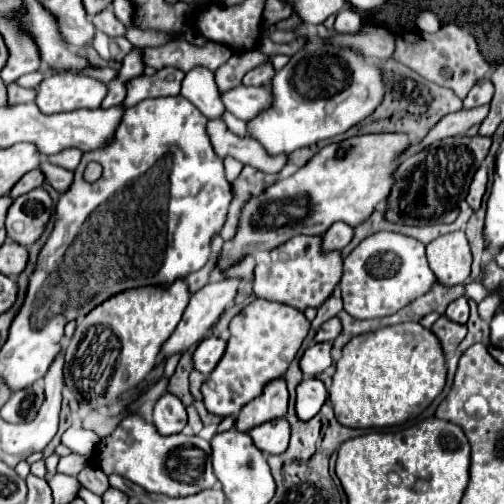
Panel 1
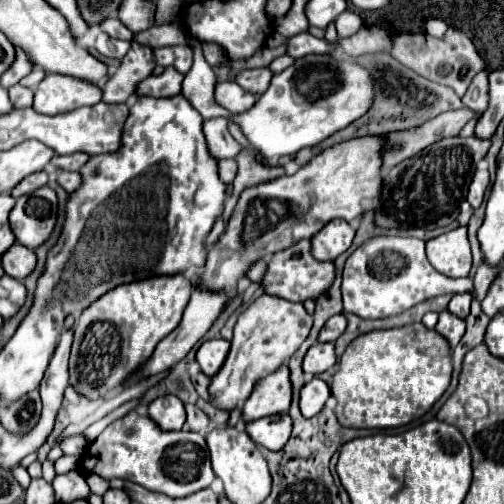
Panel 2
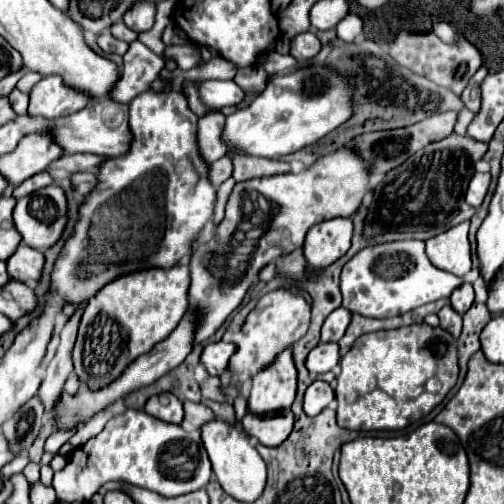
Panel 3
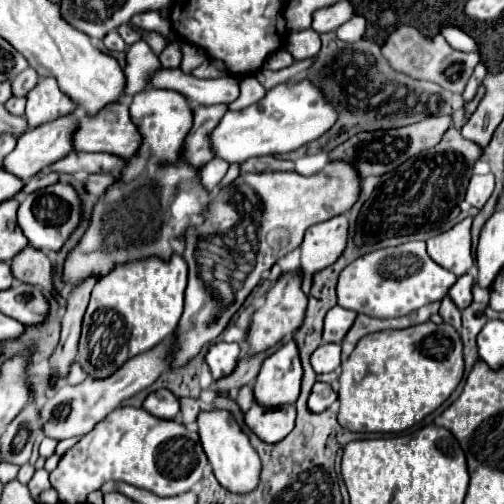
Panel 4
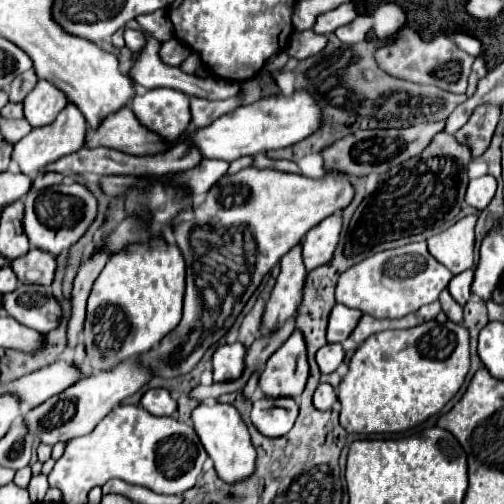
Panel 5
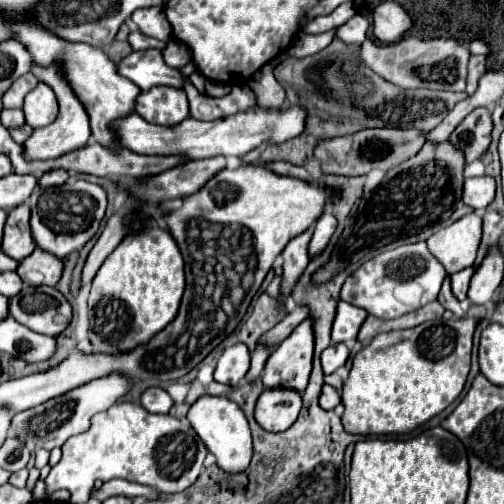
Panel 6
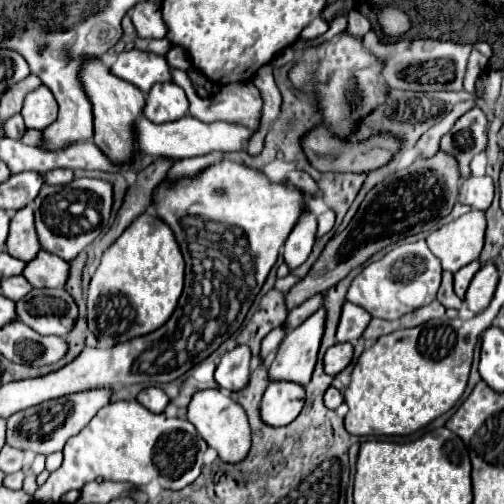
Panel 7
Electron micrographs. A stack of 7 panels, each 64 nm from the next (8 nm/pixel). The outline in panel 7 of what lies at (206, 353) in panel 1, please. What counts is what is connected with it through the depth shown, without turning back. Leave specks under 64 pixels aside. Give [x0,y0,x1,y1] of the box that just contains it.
[214,346,252,392]

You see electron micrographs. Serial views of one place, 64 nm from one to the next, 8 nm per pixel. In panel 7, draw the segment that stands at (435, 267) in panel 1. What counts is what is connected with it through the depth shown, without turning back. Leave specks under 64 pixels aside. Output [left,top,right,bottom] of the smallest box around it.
[426,210,486,272]

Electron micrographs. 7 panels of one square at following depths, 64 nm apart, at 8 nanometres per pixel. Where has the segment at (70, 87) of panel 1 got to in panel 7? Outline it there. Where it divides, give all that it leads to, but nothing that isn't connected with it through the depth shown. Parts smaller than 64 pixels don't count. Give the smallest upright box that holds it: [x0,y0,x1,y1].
[22,86,58,130]

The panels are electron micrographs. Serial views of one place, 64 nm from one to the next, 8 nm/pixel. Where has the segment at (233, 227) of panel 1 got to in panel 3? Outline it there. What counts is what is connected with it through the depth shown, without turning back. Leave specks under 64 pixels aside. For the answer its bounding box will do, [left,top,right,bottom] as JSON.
[234,154,290,182]

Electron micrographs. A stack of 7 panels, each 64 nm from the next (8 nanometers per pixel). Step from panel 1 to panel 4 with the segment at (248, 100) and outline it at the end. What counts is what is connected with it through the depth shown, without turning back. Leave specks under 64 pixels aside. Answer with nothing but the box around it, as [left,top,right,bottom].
[152,70,240,106]

